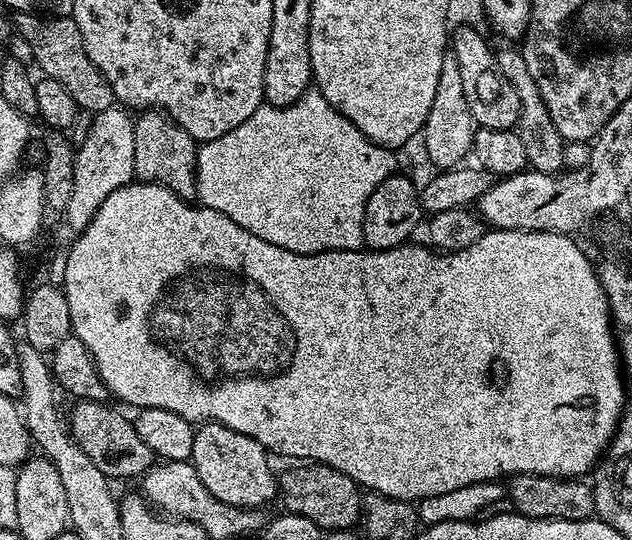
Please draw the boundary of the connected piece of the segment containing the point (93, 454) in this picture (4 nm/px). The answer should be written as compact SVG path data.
M104 401L77 402L76 412L72 415L72 435L74 443L81 447L90 461L102 471L109 480L143 477L154 466L154 454L150 445L138 437L138 429L131 418L115 411Z

